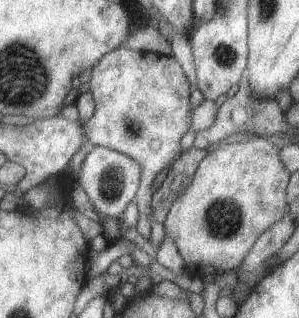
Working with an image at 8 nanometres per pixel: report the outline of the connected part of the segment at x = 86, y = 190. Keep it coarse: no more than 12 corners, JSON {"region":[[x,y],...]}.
{"region":[[90,147],[72,184],[95,211],[120,217],[135,200],[136,160]]}

